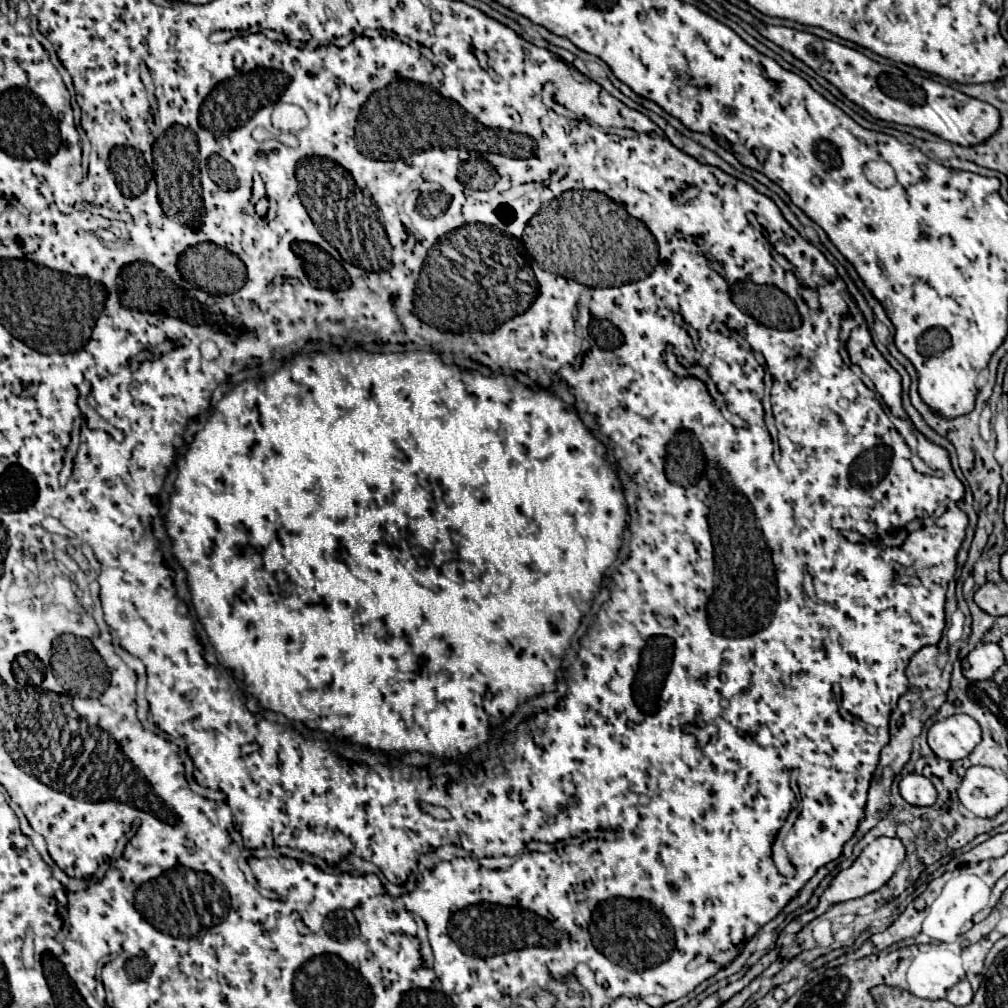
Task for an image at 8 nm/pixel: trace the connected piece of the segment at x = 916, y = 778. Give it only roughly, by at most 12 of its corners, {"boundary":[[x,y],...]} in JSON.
{"boundary":[[907,774],[899,782],[903,800],[931,806],[935,786],[921,774]]}

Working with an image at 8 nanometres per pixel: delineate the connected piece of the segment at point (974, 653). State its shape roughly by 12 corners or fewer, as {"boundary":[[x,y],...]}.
{"boundary":[[977,644],[963,658],[963,676],[989,680],[1003,664],[997,644]]}

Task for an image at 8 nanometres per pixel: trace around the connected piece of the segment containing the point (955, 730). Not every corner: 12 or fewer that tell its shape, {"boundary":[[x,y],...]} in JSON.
{"boundary":[[953,714],[929,728],[943,760],[967,758],[981,742],[979,724]]}

